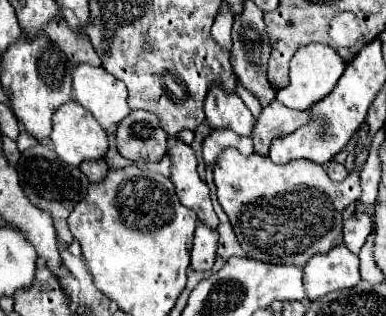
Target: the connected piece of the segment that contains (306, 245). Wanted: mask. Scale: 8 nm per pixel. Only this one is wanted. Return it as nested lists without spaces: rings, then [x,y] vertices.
[[[359,147],[359,169],[351,171],[345,181],[335,183],[327,177],[327,171],[307,159],[295,159],[287,165],[275,165],[267,155],[251,153],[243,157],[237,149],[225,149],[219,155],[219,161],[213,165],[213,177],[217,185],[217,199],[227,213],[231,225],[235,227],[235,235],[239,237],[241,247],[245,253],[253,259],[259,259],[263,263],[275,263],[275,265],[295,265],[303,267],[313,255],[317,253],[329,253],[335,245],[343,241],[343,211],[347,205],[355,203],[361,195],[361,167],[367,161],[369,147]]]

